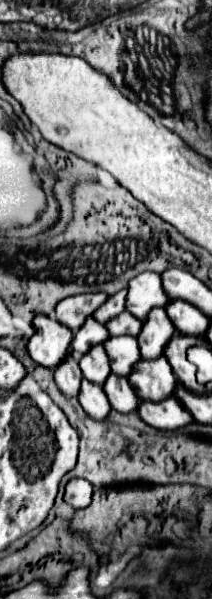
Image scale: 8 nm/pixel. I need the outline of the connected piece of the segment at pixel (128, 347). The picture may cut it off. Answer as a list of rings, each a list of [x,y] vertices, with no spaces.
[[[124,335],[124,337],[110,337],[104,343],[104,349],[110,357],[110,367],[116,377],[128,377],[132,373],[132,367],[136,361],[142,359],[138,341]]]

